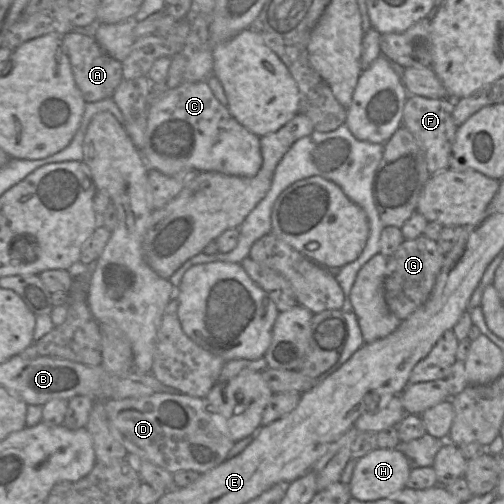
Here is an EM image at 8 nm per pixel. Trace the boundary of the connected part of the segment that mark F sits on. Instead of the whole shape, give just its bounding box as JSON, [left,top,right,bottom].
[402,94,457,174]

